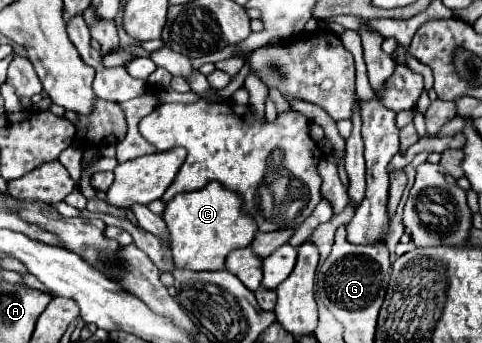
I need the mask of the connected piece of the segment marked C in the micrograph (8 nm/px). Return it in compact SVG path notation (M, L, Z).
M209 182L195 192L177 194L165 206L165 224L171 234L171 256L177 268L221 270L225 258L235 248L247 248L257 232L257 224L243 212L243 198L219 182Z

